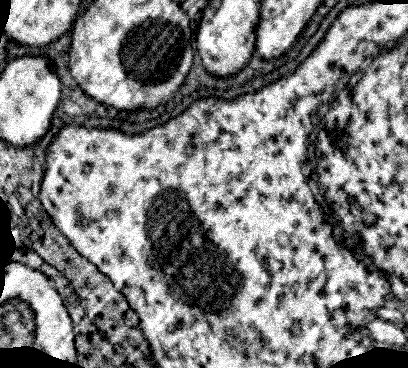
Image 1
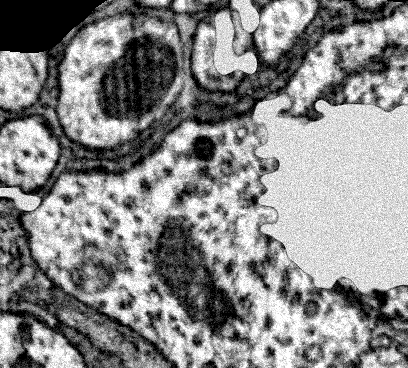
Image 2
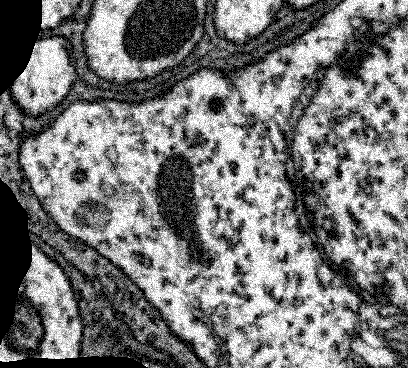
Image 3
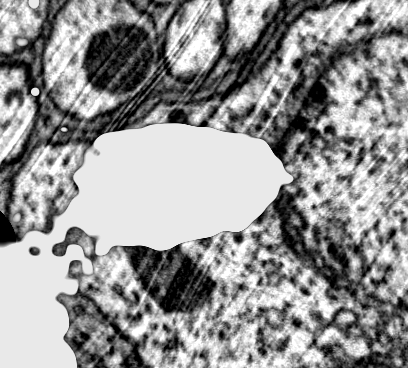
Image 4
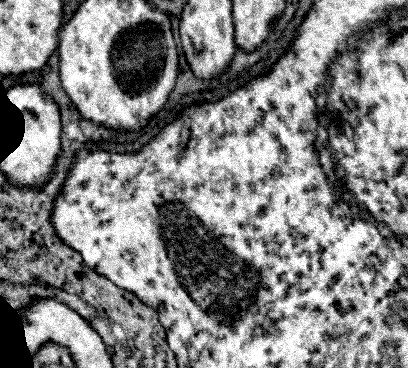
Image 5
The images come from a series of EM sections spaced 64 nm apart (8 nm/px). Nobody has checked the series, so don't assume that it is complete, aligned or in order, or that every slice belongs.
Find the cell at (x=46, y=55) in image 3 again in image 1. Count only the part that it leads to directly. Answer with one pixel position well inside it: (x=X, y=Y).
(x=22, y=105)

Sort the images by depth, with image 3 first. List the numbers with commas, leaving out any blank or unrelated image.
3, 2, 4, 1, 5

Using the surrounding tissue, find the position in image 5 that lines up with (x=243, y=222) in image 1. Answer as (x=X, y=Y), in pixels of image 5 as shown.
(x=252, y=224)

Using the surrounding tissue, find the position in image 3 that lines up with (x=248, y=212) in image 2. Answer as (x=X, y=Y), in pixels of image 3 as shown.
(x=247, y=180)

